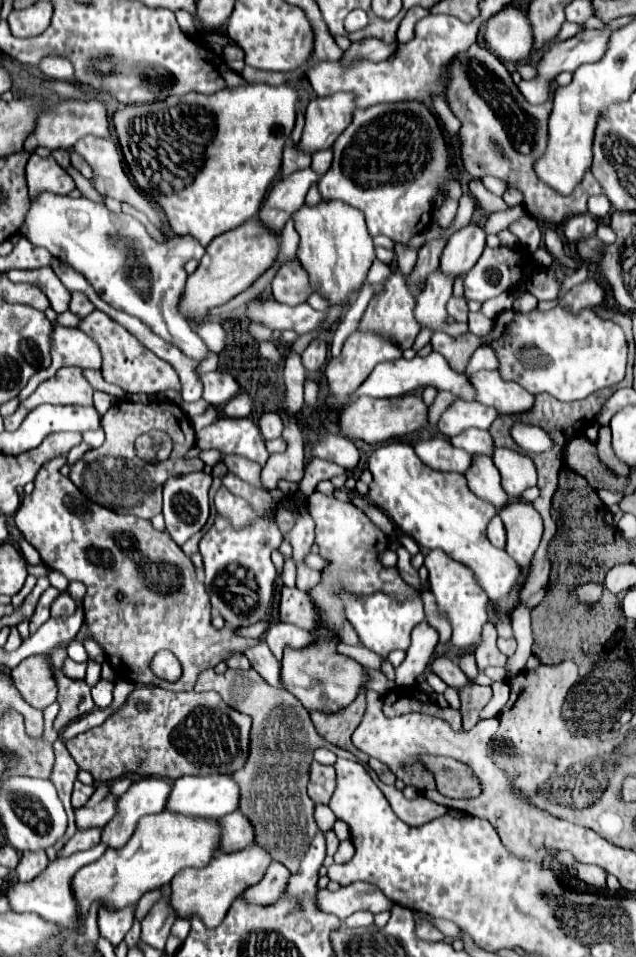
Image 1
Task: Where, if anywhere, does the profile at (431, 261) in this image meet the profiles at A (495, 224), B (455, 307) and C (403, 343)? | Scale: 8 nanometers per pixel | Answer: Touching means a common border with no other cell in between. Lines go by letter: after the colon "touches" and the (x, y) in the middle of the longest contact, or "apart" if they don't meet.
A: apart
B: apart
C: touches (408, 284)

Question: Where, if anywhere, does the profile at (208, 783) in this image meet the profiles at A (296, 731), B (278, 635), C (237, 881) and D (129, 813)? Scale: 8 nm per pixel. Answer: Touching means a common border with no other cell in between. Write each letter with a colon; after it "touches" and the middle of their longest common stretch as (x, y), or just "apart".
A: touches (239, 790)
B: apart
C: apart
D: touches (168, 795)

